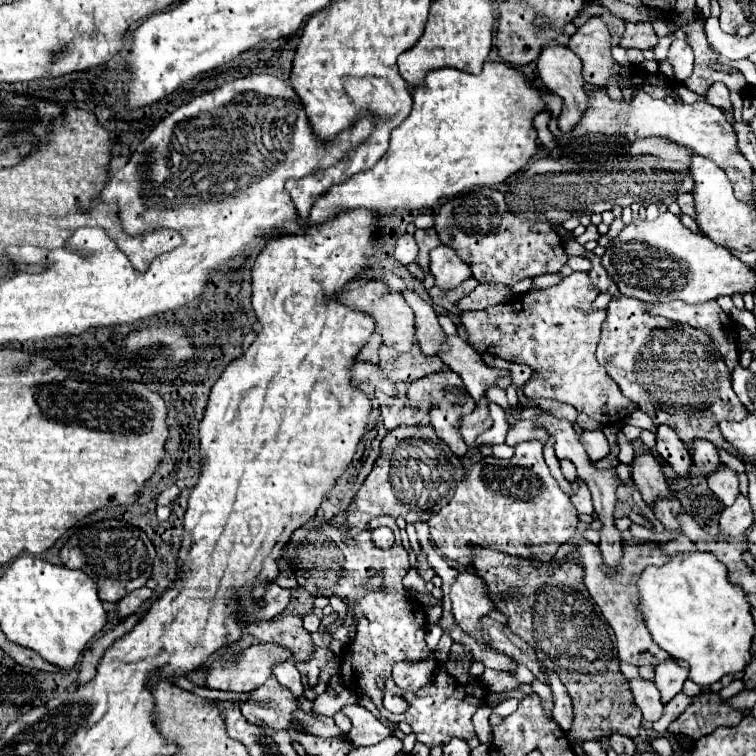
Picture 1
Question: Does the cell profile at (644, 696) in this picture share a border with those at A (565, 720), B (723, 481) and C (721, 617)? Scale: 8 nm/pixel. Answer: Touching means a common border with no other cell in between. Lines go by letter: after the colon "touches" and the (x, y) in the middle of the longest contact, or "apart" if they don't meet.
A: apart
B: apart
C: apart

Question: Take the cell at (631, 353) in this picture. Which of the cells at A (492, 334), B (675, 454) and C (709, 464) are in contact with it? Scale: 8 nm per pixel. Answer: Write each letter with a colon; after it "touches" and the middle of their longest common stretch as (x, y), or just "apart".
A: touches (607, 368)
B: touches (677, 434)
C: touches (708, 441)

